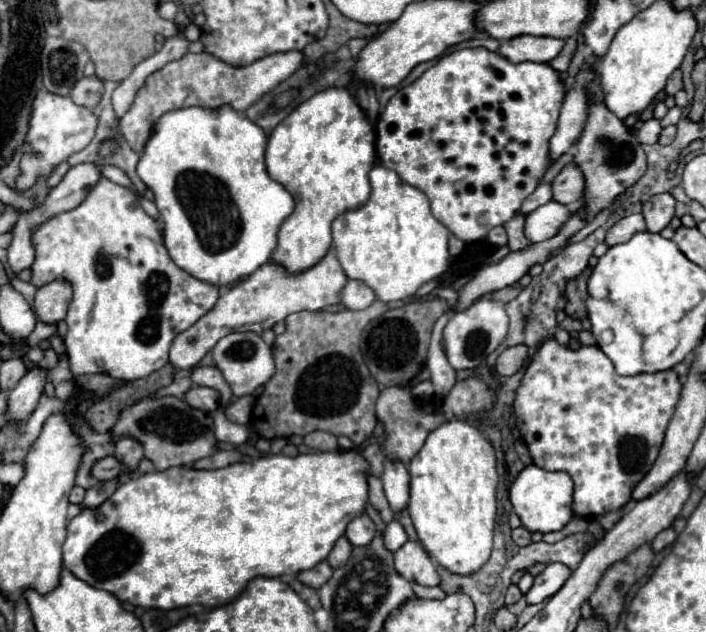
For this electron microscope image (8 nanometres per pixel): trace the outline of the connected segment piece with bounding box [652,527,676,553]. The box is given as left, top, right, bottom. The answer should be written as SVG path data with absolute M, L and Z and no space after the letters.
M672 527L664 529L664 531L662 531L662 533L658 533L658 535L656 535L656 539L652 541L652 551L654 551L654 553L662 551L662 549L664 549L664 547L668 547L668 545L670 545L674 539L676 539L674 529L672 529Z

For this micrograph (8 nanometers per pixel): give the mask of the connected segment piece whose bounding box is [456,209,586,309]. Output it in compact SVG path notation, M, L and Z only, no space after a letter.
M580 209L578 213L572 215L572 219L566 221L566 225L560 229L560 233L558 233L556 237L552 237L552 239L548 239L548 241L544 241L544 243L530 245L530 247L526 247L526 249L522 249L522 251L508 253L508 255L506 255L500 263L496 263L496 265L484 265L484 267L476 273L476 277L460 289L460 299L458 299L458 305L456 305L456 307L458 307L458 309L466 309L466 307L470 307L476 299L480 299L482 295L494 293L494 291L498 291L498 289L502 289L502 287L508 287L508 285L518 283L518 279L520 279L522 275L526 275L528 269L530 269L534 263L544 263L556 247L562 247L562 245L566 243L566 239L568 239L570 235L574 235L578 229L582 229L584 225L586 225L586 221L584 221L584 213L582 213L582 209Z

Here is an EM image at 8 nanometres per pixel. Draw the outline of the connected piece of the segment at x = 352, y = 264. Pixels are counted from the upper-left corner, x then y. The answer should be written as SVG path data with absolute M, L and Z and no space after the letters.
M376 165L370 171L370 185L372 185L372 193L370 193L368 203L352 213L340 215L332 223L334 251L348 279L364 281L376 293L376 299L384 303L402 301L402 299L412 297L424 283L438 279L448 269L450 231L430 213L428 197L420 189L404 183L392 169Z

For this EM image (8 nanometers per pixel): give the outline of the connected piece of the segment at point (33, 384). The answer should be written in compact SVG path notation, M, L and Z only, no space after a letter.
M32 369L20 379L18 387L8 395L8 417L12 417L12 421L28 419L28 413L36 409L38 399L44 393L46 381L44 369Z

